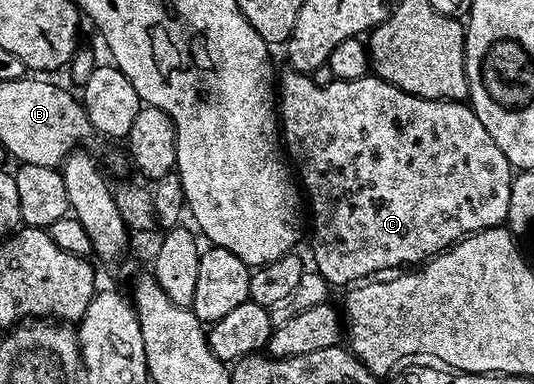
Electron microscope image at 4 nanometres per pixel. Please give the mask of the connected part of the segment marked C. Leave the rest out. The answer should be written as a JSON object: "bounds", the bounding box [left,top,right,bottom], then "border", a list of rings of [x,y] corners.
{"bounds":[276,71,512,287],"border":[[[286,71],[286,74],[284,74],[284,75],[283,75],[283,77],[282,77],[282,74],[281,74],[281,77],[280,77],[280,84],[279,84],[279,85],[278,85],[278,86],[277,86],[277,89],[276,89],[276,101],[277,101],[277,104],[278,104],[278,105],[279,105],[279,106],[280,106],[280,136],[281,136],[281,138],[282,138],[282,140],[283,140],[283,142],[284,142],[284,149],[285,149],[285,152],[286,152],[286,153],[287,153],[287,154],[288,154],[288,157],[289,157],[289,160],[290,160],[290,161],[291,161],[291,162],[292,162],[292,165],[293,165],[293,168],[294,168],[294,169],[295,169],[295,170],[296,170],[296,173],[297,173],[297,176],[298,176],[298,177],[299,177],[299,178],[300,178],[300,185],[301,185],[301,188],[302,188],[302,189],[303,189],[303,190],[304,190],[304,193],[305,193],[305,196],[306,196],[306,197],[307,197],[307,198],[308,198],[308,209],[309,209],[309,212],[310,212],[310,209],[311,209],[311,211],[312,211],[312,212],[314,212],[314,265],[313,265],[313,268],[314,268],[314,269],[315,269],[315,270],[316,270],[316,272],[318,272],[318,274],[320,274],[320,275],[321,275],[321,276],[322,276],[322,277],[323,277],[323,279],[325,279],[325,280],[326,280],[326,284],[327,284],[327,286],[330,286],[330,287],[334,287],[334,285],[346,285],[346,286],[345,286],[345,287],[350,287],[350,286],[353,286],[353,285],[354,285],[354,284],[355,284],[355,283],[362,283],[362,282],[365,282],[365,281],[366,281],[366,280],[367,280],[367,279],[370,279],[370,278],[373,278],[373,277],[374,277],[374,276],[375,276],[375,275],[382,275],[382,274],[385,274],[385,273],[382,273],[382,272],[384,272],[384,271],[385,271],[385,269],[394,269],[394,270],[390,270],[390,271],[398,271],[398,270],[401,270],[401,269],[402,269],[402,268],[403,268],[403,267],[418,267],[418,266],[421,266],[421,265],[422,265],[422,264],[423,264],[423,263],[425,263],[425,262],[427,262],[427,261],[429,261],[429,260],[430,260],[430,258],[432,258],[432,257],[436,257],[436,256],[438,256],[438,254],[440,254],[440,253],[445,253],[445,252],[446,252],[446,250],[447,250],[447,249],[449,249],[449,248],[450,248],[450,246],[451,246],[451,245],[453,245],[453,244],[455,244],[455,243],[457,243],[457,242],[459,242],[459,241],[461,241],[461,240],[462,240],[462,238],[464,238],[464,237],[468,237],[468,236],[470,236],[470,234],[471,234],[471,233],[479,233],[479,232],[480,232],[480,230],[482,230],[482,229],[492,229],[492,228],[495,228],[495,227],[498,227],[498,226],[501,226],[501,225],[502,225],[502,224],[503,224],[503,222],[505,222],[505,221],[506,221],[506,216],[507,216],[507,215],[508,215],[508,207],[509,207],[509,206],[510,206],[510,182],[511,182],[511,180],[512,180],[512,166],[511,166],[511,163],[510,163],[510,160],[509,160],[509,159],[507,159],[507,157],[506,157],[506,156],[505,156],[505,155],[504,155],[504,151],[500,151],[500,147],[496,147],[496,142],[494,142],[494,140],[492,140],[492,135],[488,135],[488,131],[484,131],[484,123],[480,123],[480,119],[476,119],[476,115],[475,115],[475,114],[474,114],[474,111],[473,111],[473,109],[471,109],[471,108],[470,108],[470,106],[469,106],[469,104],[466,104],[466,103],[459,103],[459,102],[456,102],[456,101],[429,101],[429,100],[428,100],[428,99],[424,99],[424,98],[423,98],[423,97],[417,97],[417,96],[416,96],[416,95],[412,95],[412,94],[411,94],[411,93],[406,93],[406,92],[404,92],[404,90],[403,90],[403,89],[398,89],[398,88],[396,88],[396,87],[395,87],[395,86],[394,86],[394,85],[390,85],[390,84],[388,84],[388,83],[387,83],[387,82],[386,82],[386,81],[382,81],[382,80],[381,80],[381,79],[379,79],[379,77],[376,77],[376,76],[373,76],[373,75],[367,75],[367,76],[364,76],[364,77],[361,77],[361,78],[360,78],[360,79],[356,79],[356,80],[355,80],[355,81],[340,81],[340,80],[337,80],[337,79],[335,79],[335,81],[333,81],[333,82],[332,82],[332,83],[328,83],[328,87],[316,87],[316,83],[312,83],[312,79],[311,79],[311,78],[310,78],[310,76],[308,76],[308,75],[307,75],[307,74],[304,74],[304,73],[295,73],[295,72],[293,72],[293,71]]]}

